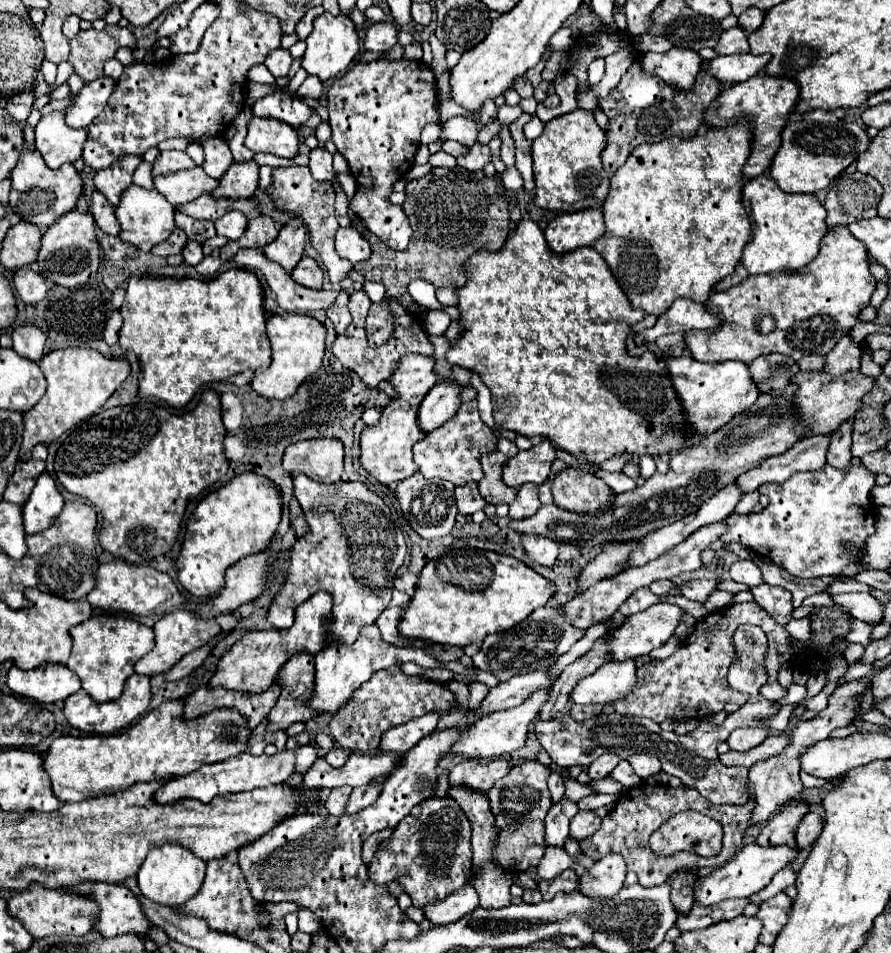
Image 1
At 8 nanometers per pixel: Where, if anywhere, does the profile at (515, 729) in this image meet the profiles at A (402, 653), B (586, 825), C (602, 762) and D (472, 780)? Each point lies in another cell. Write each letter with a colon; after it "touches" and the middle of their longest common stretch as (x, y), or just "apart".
A: apart
B: apart
C: apart
D: touches (482, 759)

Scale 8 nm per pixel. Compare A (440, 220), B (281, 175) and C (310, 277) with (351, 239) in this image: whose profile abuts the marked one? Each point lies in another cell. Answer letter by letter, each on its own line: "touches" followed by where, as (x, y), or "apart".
A: touches (369, 255)
B: touches (337, 251)
C: apart

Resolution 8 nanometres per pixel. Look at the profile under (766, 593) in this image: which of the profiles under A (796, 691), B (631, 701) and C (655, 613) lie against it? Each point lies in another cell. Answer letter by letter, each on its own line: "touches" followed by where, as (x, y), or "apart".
A: apart
B: touches (768, 614)
C: apart

